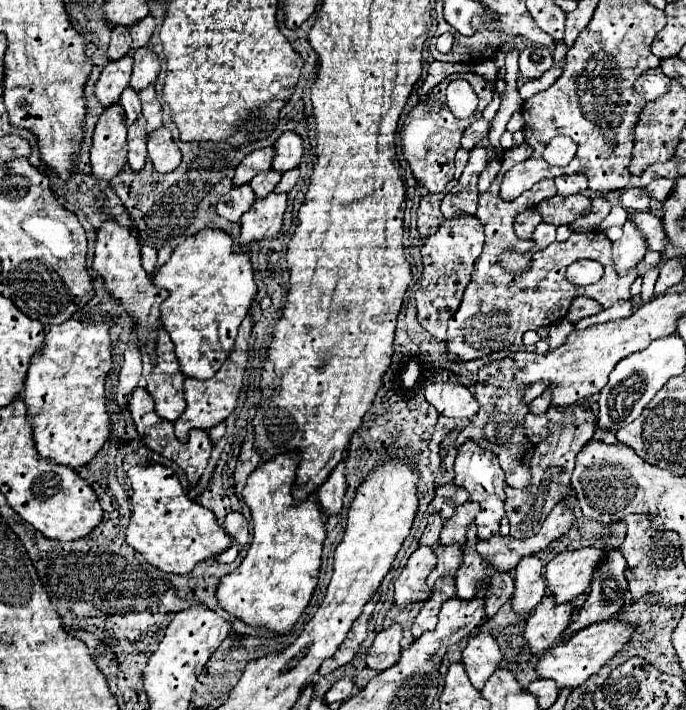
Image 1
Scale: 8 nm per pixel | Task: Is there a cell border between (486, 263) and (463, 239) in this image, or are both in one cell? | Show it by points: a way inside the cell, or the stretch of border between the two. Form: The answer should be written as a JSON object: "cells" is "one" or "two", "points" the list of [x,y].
{"cells":"two","points":[[447,333],[448,321],[458,310],[459,304],[462,302],[464,291],[471,281],[474,263],[482,254],[482,251]]}

